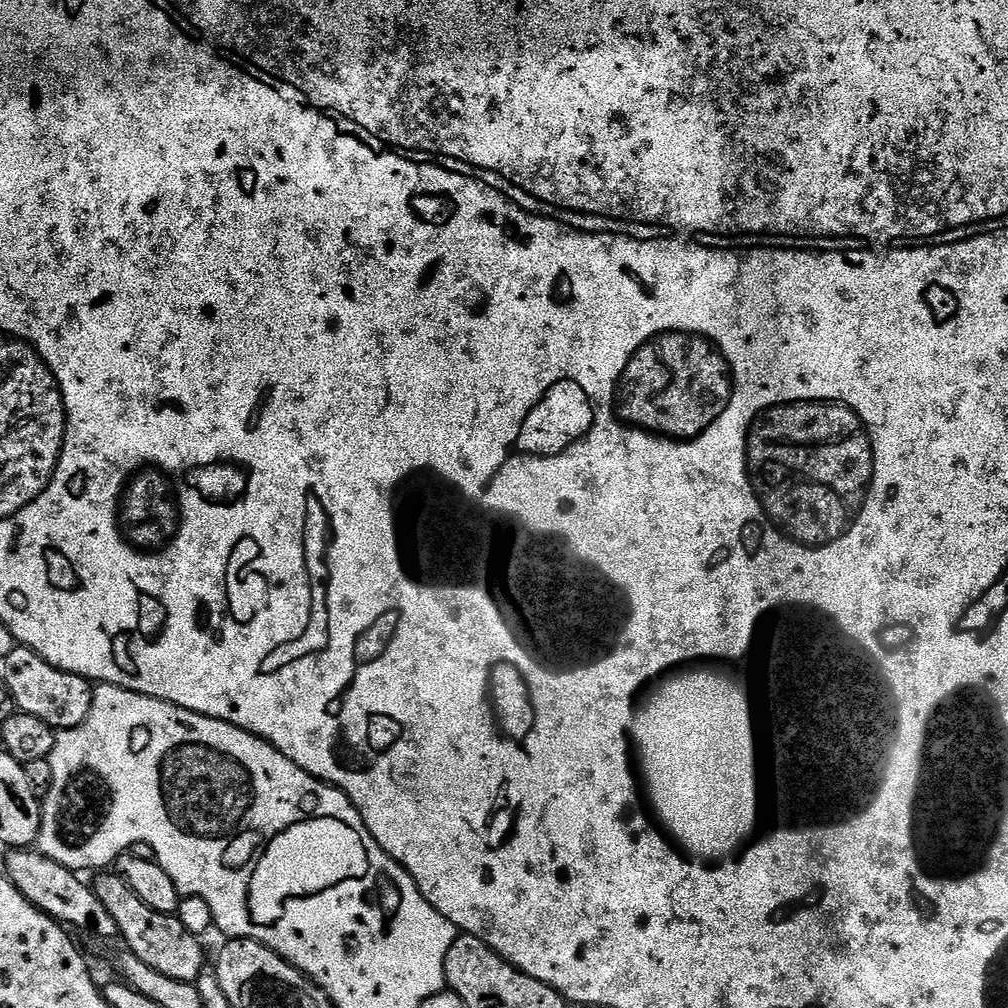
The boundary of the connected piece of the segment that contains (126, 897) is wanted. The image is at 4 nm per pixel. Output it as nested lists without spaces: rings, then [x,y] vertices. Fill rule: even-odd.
[[[108,874],[97,875],[100,877],[94,881],[96,897],[102,906],[106,906],[110,918],[114,918],[120,931],[119,939],[124,940],[123,947],[142,958],[146,966],[154,966],[154,970],[166,974],[166,978],[178,978],[178,982],[195,984],[206,967],[204,948],[199,938],[190,929],[184,928],[179,915],[167,916],[158,910],[150,910],[150,906],[146,906],[146,902],[142,902],[142,898],[138,898],[138,894],[134,894],[134,890],[130,890],[120,876],[104,875]]]

